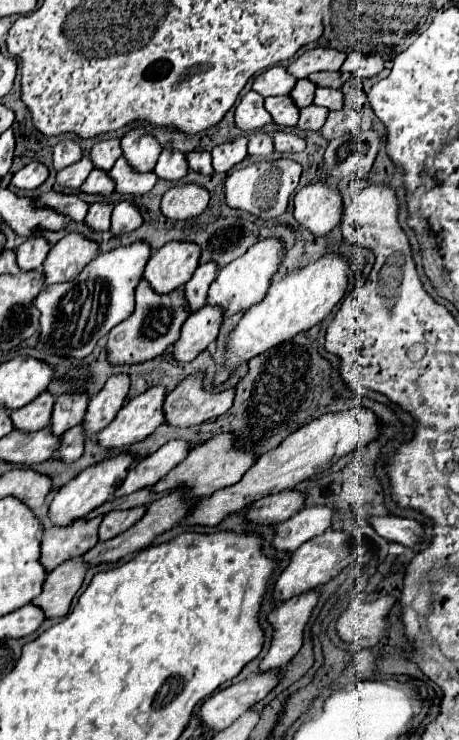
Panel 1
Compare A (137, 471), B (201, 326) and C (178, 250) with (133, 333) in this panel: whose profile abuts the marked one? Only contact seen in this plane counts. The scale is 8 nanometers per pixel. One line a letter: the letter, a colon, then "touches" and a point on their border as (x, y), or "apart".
A: apart
B: touches (180, 331)
C: touches (160, 292)

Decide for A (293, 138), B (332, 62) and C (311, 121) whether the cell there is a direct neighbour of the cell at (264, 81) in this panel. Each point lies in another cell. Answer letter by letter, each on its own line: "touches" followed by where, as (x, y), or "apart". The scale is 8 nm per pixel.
A: apart
B: touches (291, 73)
C: apart

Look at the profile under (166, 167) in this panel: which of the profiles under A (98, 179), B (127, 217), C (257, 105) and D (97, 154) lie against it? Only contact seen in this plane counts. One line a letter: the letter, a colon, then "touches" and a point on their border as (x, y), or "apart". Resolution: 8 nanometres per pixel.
A: apart
B: apart
C: apart
D: apart

